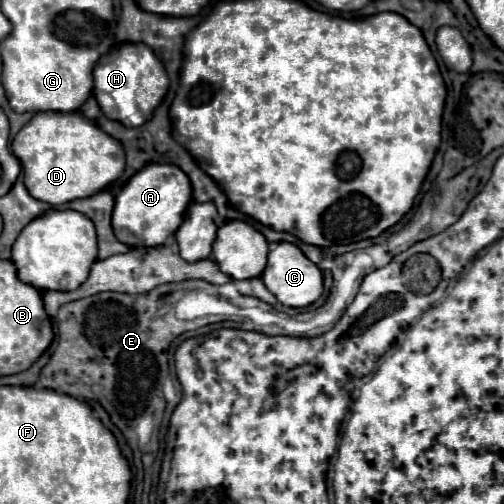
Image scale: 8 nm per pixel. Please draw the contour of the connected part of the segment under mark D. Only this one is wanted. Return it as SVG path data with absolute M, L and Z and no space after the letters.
M78 111L34 114L32 120L14 136L12 152L22 162L24 184L32 198L52 206L94 196L122 176L126 162L122 144Z

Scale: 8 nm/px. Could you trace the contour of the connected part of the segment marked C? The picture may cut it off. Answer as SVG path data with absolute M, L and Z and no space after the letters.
M290 242L272 244L272 250L268 254L268 264L262 272L262 282L266 284L266 288L272 294L276 294L280 304L292 306L292 308L310 306L322 294L322 272L320 272L320 268L314 262L310 262L298 246L294 246Z

